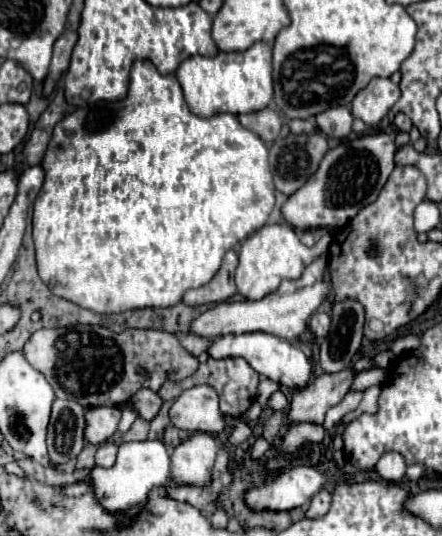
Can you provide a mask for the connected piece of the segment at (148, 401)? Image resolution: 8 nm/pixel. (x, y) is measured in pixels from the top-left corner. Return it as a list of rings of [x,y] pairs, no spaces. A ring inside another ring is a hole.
[[[140,389],[136,395],[132,395],[130,403],[140,411],[140,415],[144,419],[152,419],[158,413],[158,409],[160,409],[162,399],[152,389]]]

